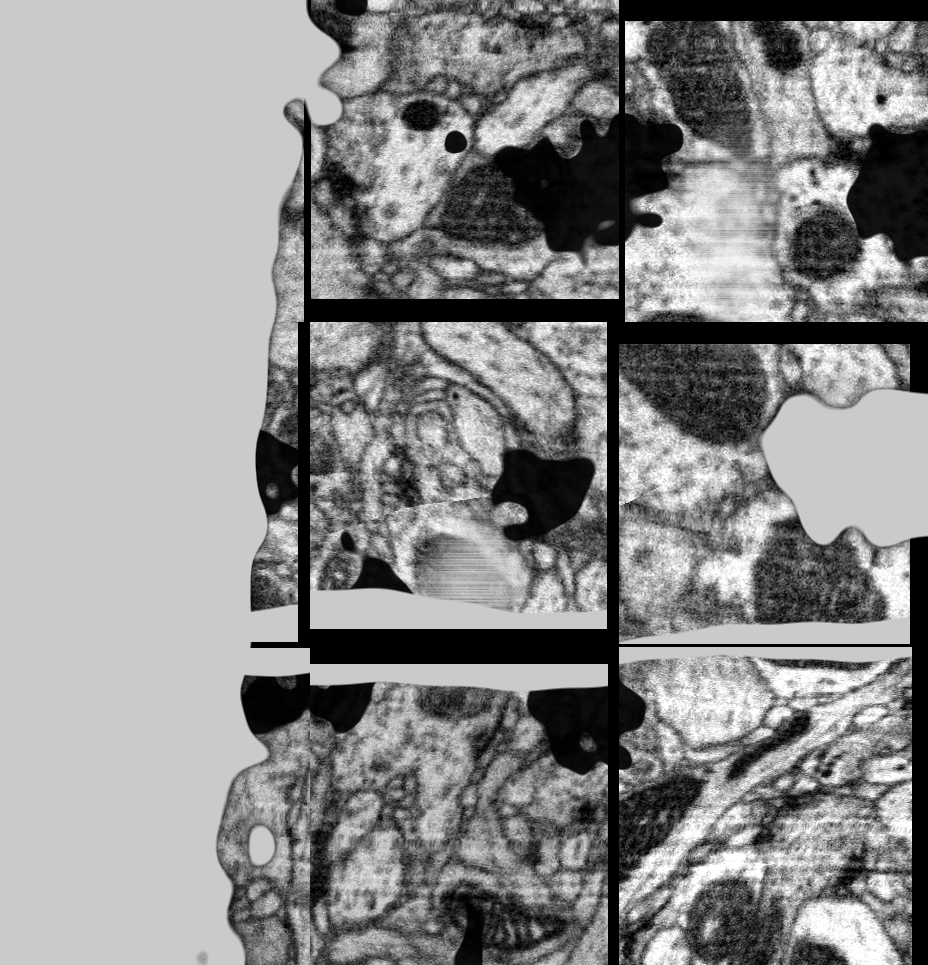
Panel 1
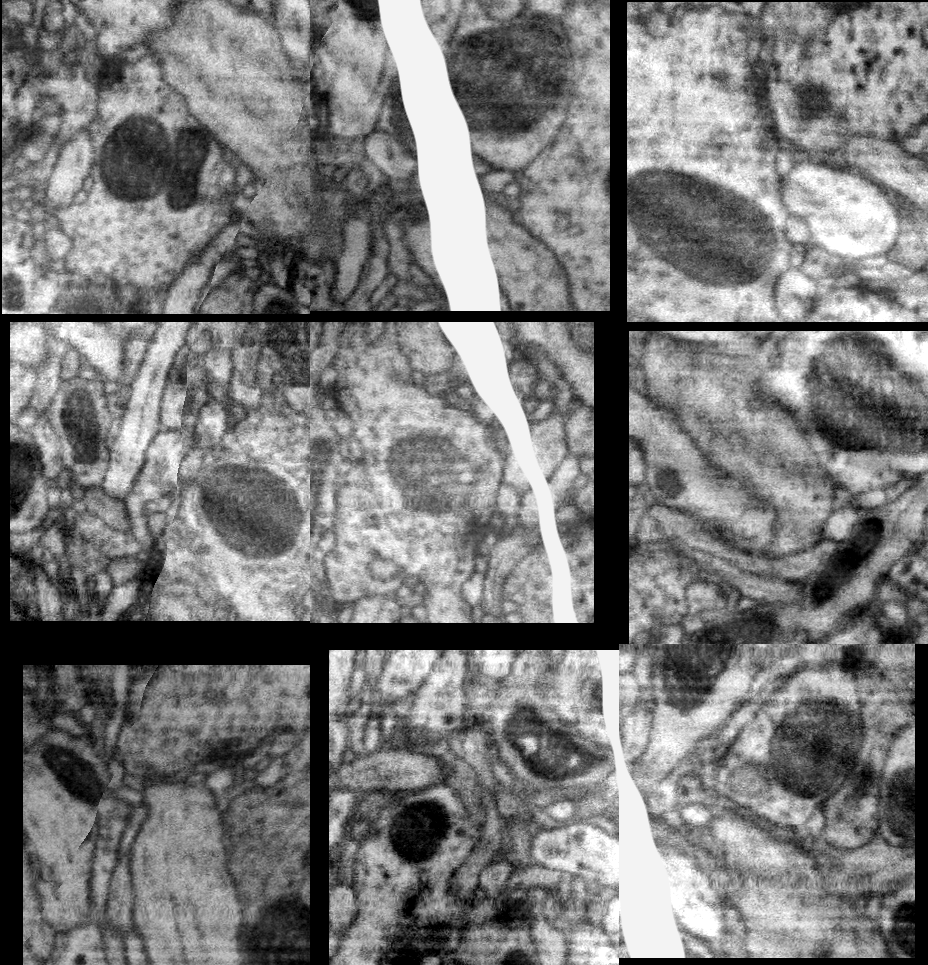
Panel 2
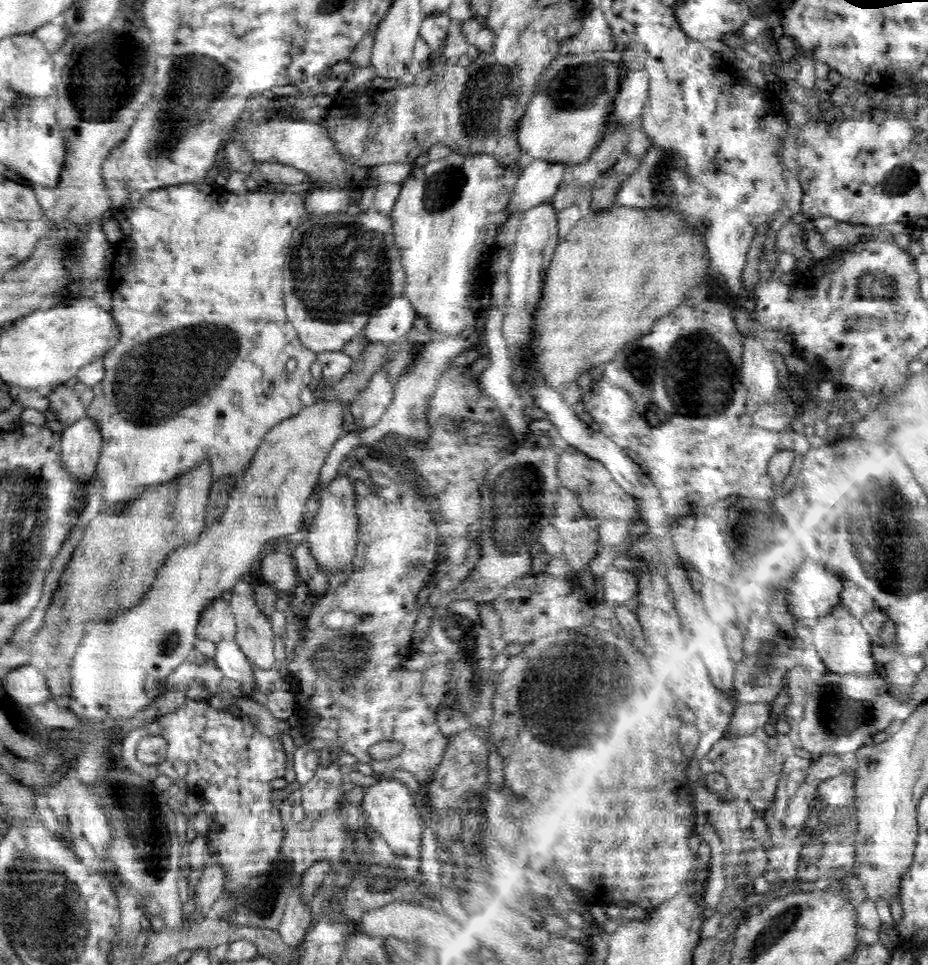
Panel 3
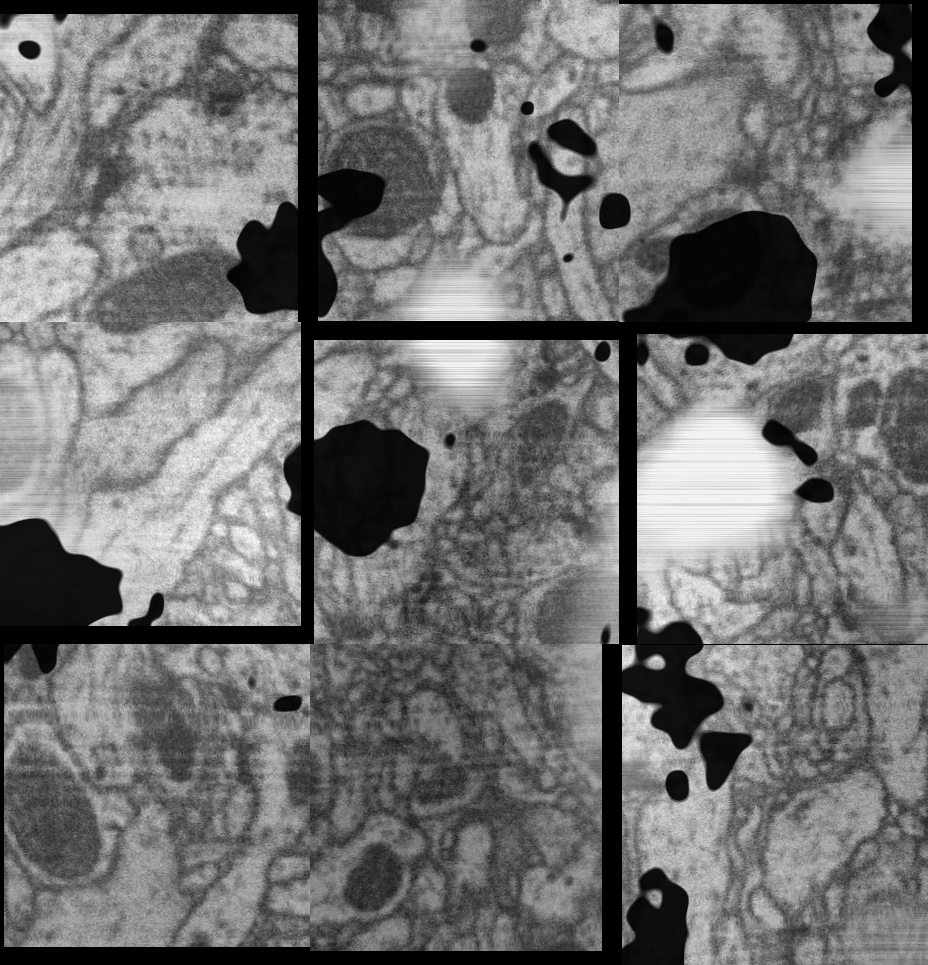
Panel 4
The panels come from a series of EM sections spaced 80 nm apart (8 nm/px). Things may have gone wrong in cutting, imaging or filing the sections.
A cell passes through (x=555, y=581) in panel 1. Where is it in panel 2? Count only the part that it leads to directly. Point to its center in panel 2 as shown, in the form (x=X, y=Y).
(x=544, y=447)

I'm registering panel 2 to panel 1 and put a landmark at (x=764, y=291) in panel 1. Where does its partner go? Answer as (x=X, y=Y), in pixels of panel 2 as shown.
(x=752, y=153)

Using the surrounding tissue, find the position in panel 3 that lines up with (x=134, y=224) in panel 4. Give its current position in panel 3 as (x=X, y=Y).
(x=151, y=293)

